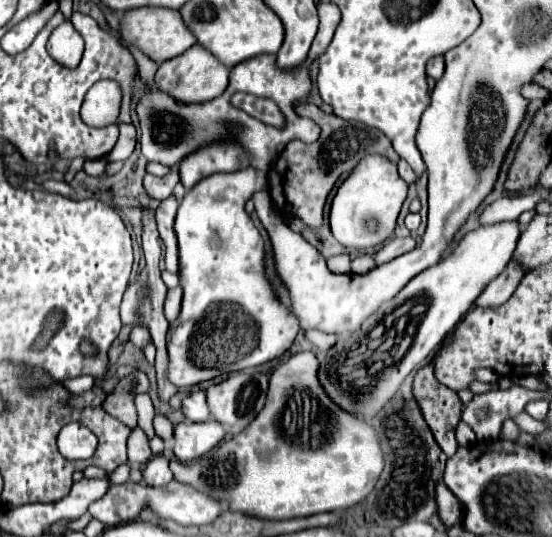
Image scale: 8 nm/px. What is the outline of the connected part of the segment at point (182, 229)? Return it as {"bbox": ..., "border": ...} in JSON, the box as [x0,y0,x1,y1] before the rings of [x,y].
{"bbox":[167,168,299,390],"border":[[[245,168],[229,174],[213,174],[189,190],[179,204],[175,218],[175,234],[179,240],[179,280],[183,288],[183,306],[179,318],[171,322],[167,332],[169,350],[169,382],[179,390],[191,388],[223,374],[261,366],[279,358],[289,350],[299,334],[299,318],[275,294],[265,274],[265,240],[245,212],[245,202],[263,188],[265,174]]]}

